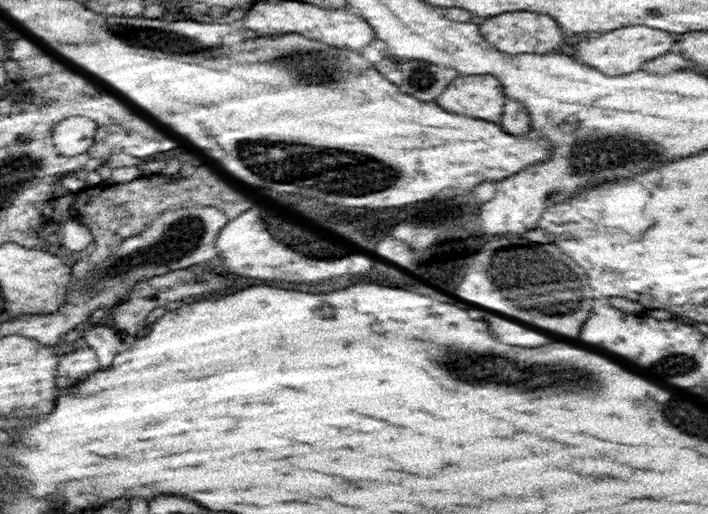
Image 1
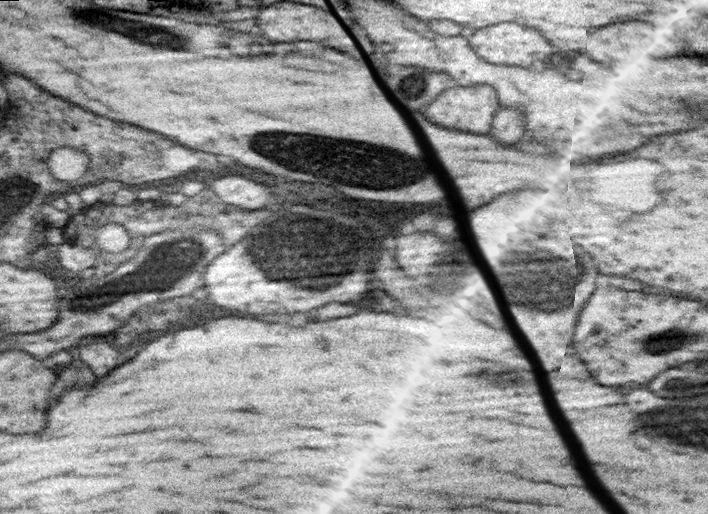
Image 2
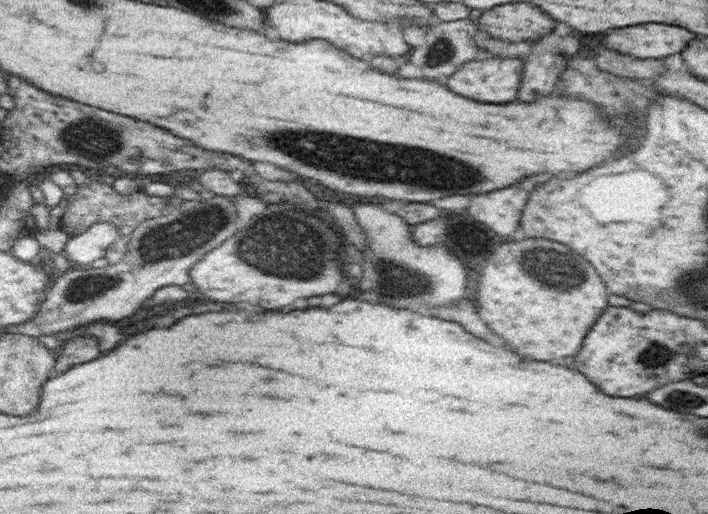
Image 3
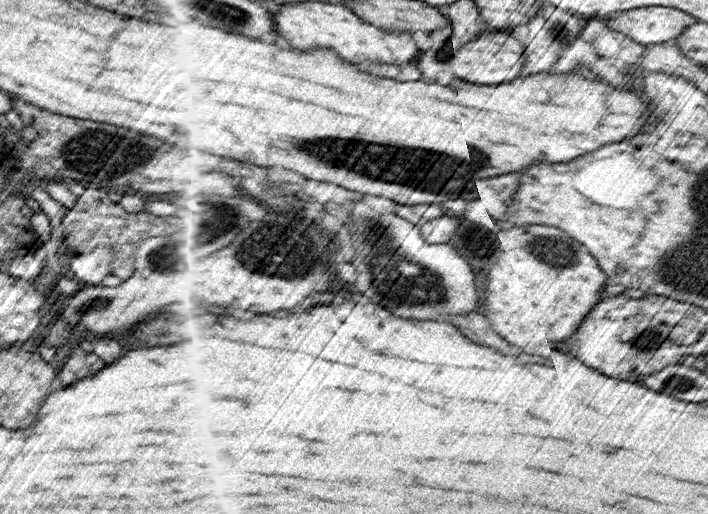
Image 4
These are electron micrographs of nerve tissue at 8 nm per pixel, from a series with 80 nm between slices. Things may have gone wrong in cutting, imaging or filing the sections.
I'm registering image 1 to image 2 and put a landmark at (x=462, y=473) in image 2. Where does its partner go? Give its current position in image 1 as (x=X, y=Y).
(x=447, y=470)

